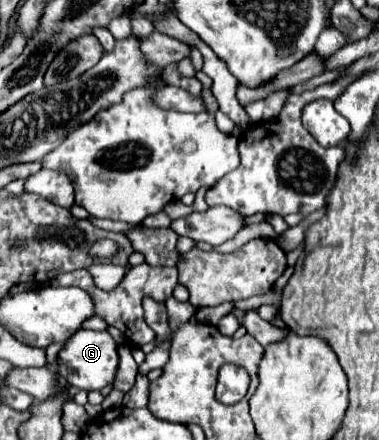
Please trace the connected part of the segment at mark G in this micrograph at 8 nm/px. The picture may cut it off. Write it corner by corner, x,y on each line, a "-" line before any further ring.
79,329
57,353
57,375
65,379
69,385
85,391
101,389
115,379
117,371
117,345
107,331
91,331

